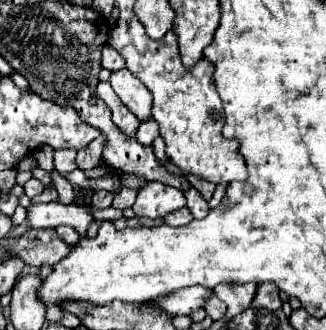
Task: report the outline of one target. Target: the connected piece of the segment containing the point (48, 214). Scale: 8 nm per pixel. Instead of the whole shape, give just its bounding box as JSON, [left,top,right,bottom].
[27,186,93,237]

